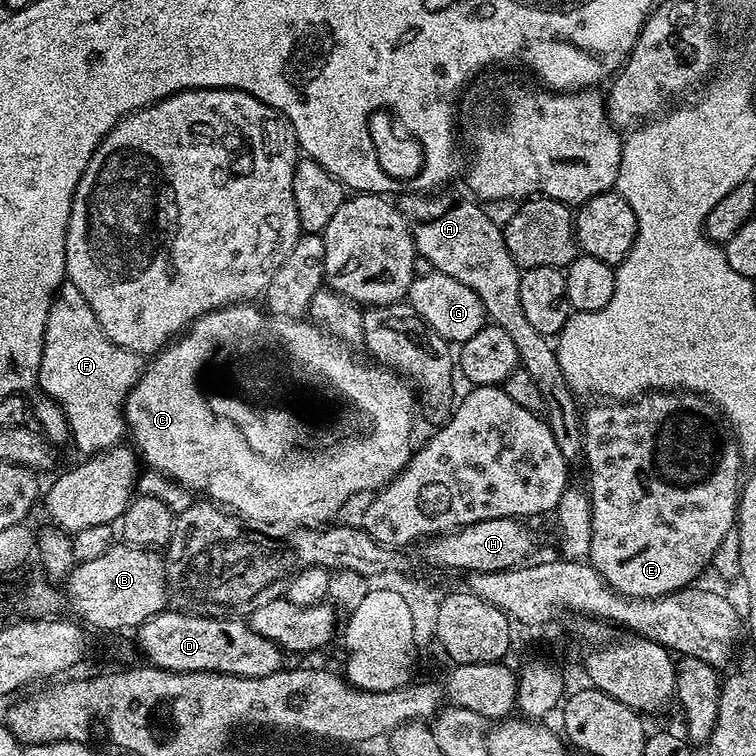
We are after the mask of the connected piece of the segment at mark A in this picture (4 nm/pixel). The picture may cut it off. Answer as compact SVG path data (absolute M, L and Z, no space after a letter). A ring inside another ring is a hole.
M448 190L404 196L398 200L398 207L404 213L404 219L412 230L412 239L416 242L416 255L431 261L435 271L450 278L458 278L462 286L470 286L470 290L474 290L478 298L482 298L487 319L510 334L511 341L517 346L519 367L524 368L530 378L534 378L534 383L542 394L543 411L548 425L552 427L554 442L558 442L558 450L562 451L562 456L569 462L574 462L583 455L584 450L582 408L576 405L579 404L577 397L572 395L562 374L562 366L558 366L556 349L549 337L538 334L538 330L534 330L534 326L526 322L520 293L522 270L506 250L501 225L496 225L480 209L483 207L475 199L444 191Z

